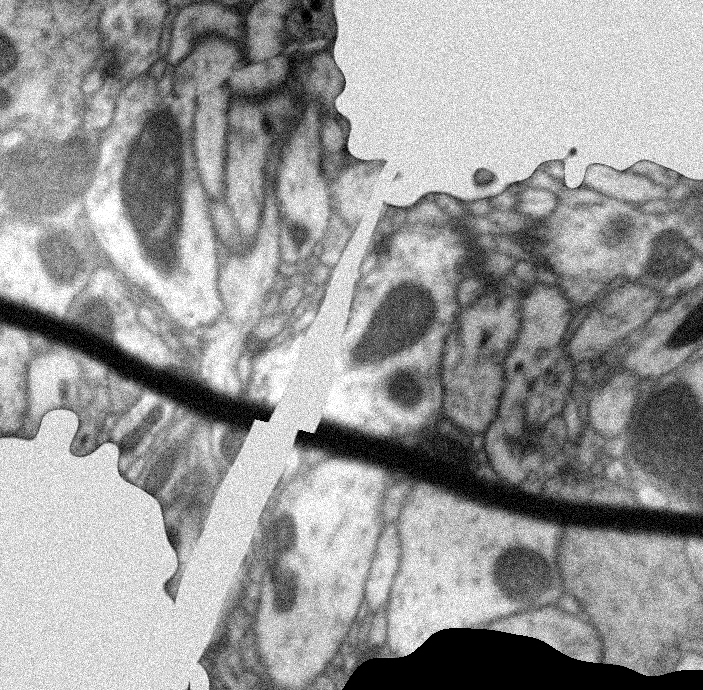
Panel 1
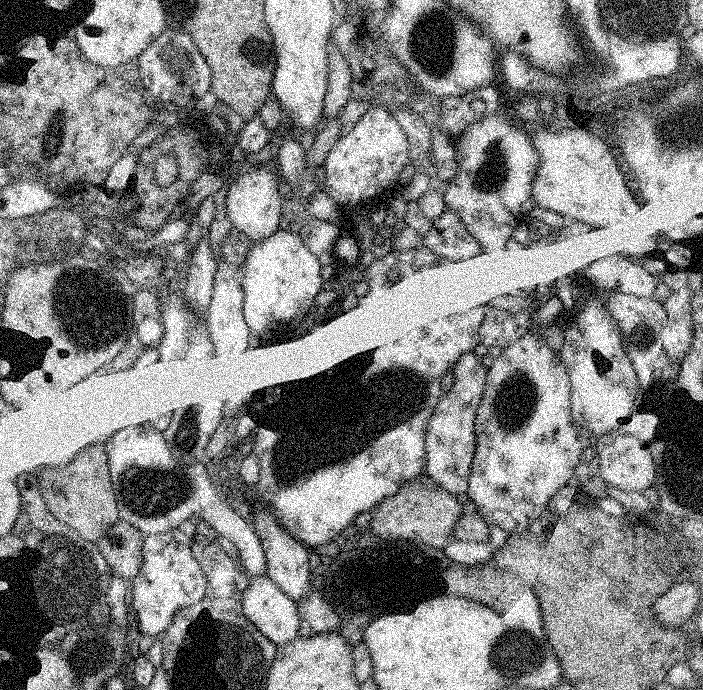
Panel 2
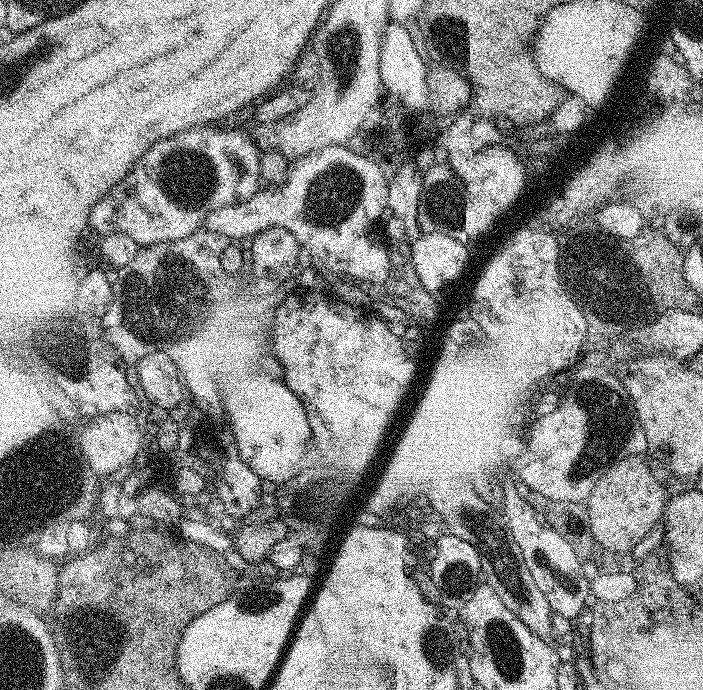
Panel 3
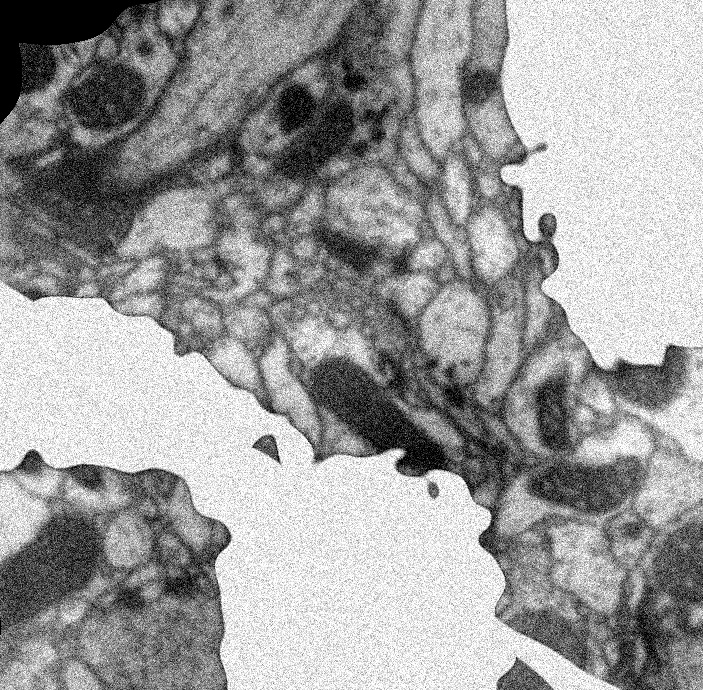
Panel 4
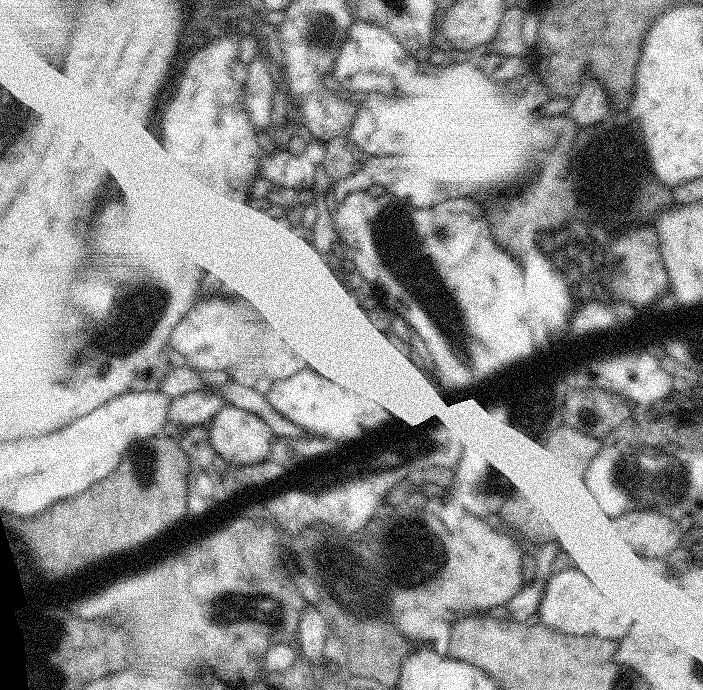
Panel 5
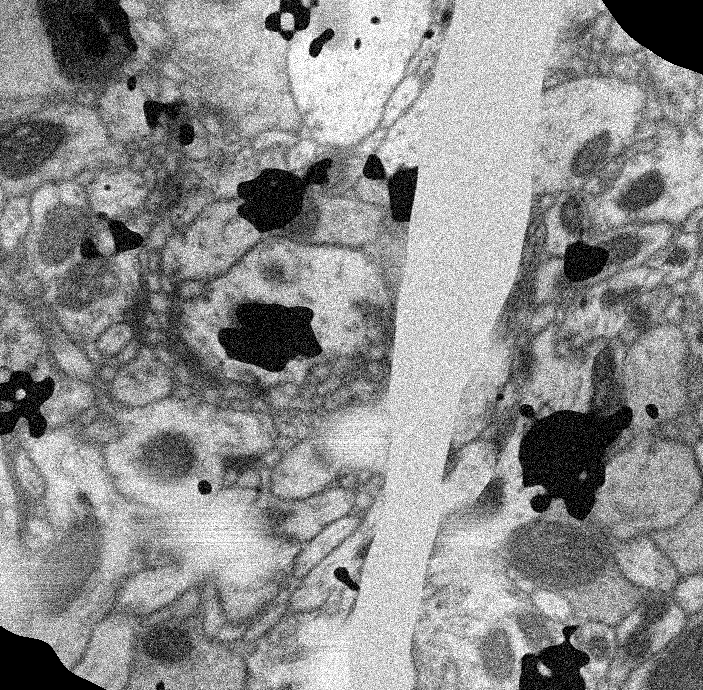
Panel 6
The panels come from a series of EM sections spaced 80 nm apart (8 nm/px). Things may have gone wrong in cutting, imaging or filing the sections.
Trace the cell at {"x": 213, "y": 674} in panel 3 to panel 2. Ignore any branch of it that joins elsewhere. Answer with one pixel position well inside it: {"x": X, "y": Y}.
{"x": 446, "y": 665}

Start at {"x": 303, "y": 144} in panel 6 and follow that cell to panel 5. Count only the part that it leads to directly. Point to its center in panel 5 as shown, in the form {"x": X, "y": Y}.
{"x": 592, "y": 107}

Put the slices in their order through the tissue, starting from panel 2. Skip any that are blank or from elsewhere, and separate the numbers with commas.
2, 4, 5, 1, 6, 3

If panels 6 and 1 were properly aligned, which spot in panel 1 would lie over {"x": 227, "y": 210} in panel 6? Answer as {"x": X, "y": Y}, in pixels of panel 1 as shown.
{"x": 493, "y": 405}

